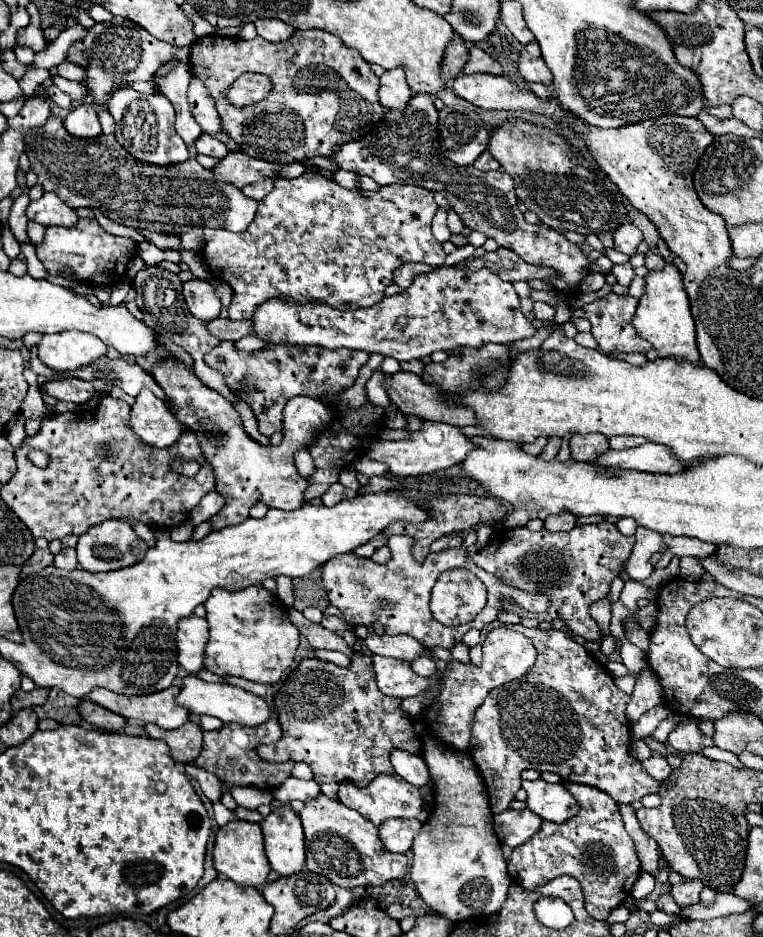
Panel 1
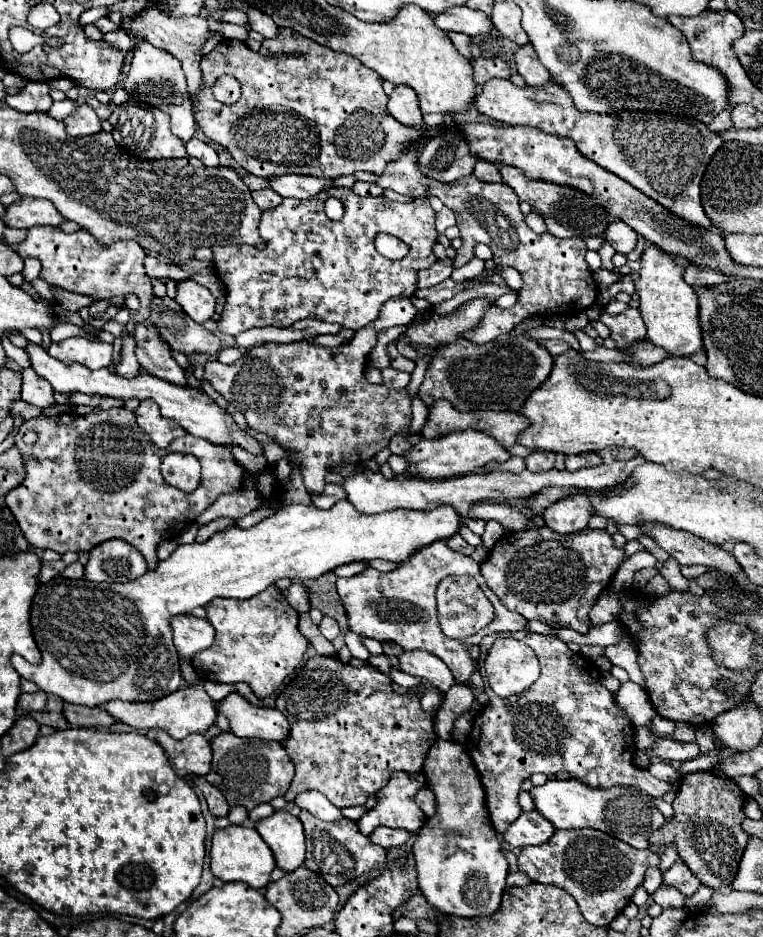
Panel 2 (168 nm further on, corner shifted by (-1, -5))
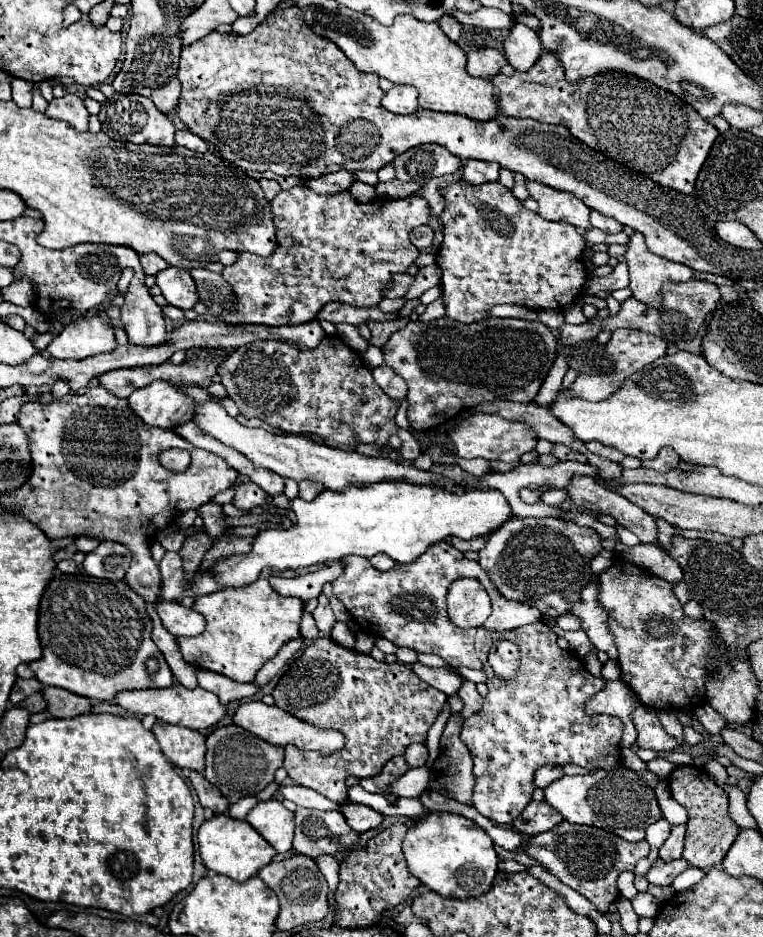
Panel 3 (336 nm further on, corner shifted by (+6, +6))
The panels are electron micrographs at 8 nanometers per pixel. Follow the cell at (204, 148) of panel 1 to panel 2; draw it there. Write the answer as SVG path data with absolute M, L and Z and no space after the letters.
M192 138L192 140L186 142L186 152L188 152L188 156L194 156L194 158L202 160L206 166L218 166L216 150L210 144L206 144L198 138Z

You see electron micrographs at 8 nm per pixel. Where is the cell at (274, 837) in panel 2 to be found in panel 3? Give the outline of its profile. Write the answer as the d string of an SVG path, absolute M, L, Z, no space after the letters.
M271 799L265 803L257 803L249 815L247 821L255 827L255 831L275 847L277 853L287 853L291 851L291 841L293 841L293 813L285 809L283 803Z

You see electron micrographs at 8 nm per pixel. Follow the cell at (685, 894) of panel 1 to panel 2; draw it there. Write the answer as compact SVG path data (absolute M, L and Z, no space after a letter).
M678 858L672 868L668 868L664 872L664 884L678 888L684 896L692 896L696 892L696 888L700 886L698 878L688 870L688 866L682 862L682 858Z

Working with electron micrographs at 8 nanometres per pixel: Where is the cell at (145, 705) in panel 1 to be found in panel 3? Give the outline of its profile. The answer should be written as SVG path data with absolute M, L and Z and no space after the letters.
M171 685L169 689L145 689L145 691L121 691L115 695L115 703L123 707L125 711L145 717L145 715L155 715L157 719L173 725L183 725L189 729L207 729L215 725L219 719L223 719L227 707L219 703L219 699L201 687L187 689L181 685Z

